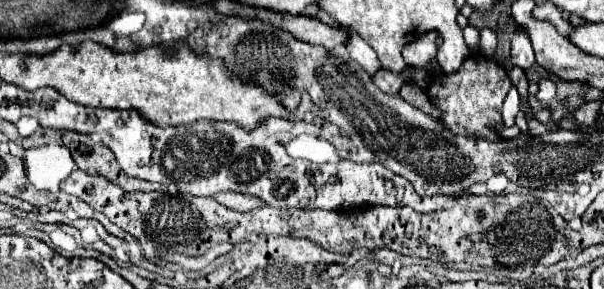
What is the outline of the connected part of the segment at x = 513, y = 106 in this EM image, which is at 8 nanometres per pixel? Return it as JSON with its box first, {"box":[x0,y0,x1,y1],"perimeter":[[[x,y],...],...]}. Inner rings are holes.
{"box":[502,87,520,127],"perimeter":[[[512,87],[512,91],[508,93],[508,97],[506,97],[506,101],[504,101],[504,107],[502,107],[504,125],[506,125],[506,127],[514,127],[518,113],[520,113],[520,95],[518,95],[518,89]]]}

